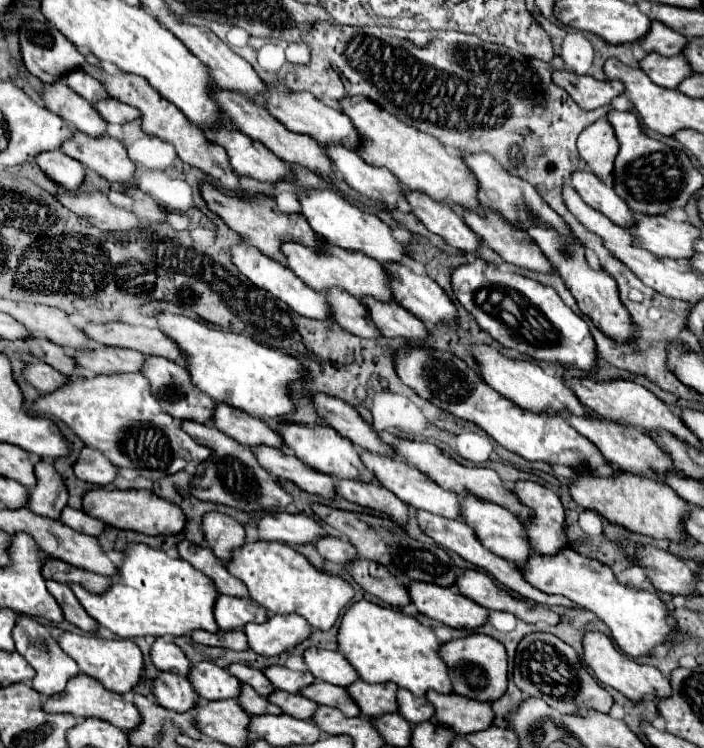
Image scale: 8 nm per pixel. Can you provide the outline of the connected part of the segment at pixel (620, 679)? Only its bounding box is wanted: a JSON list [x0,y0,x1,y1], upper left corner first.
[583,632,671,700]

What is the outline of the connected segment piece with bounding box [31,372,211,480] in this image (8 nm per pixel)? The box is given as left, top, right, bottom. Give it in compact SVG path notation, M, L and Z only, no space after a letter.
M123 372L123 374L99 374L95 378L81 378L81 376L69 376L65 386L41 394L33 404L31 412L41 412L43 416L53 416L63 420L77 436L79 440L89 446L99 450L111 464L123 466L123 468L133 468L139 470L141 476L149 480L159 480L167 474L175 474L179 470L185 470L189 466L197 466L203 460L209 458L211 450L207 446L197 444L189 434L181 430L175 418L171 418L167 412L161 410L157 404L157 398L149 392L149 382L143 374L135 372Z

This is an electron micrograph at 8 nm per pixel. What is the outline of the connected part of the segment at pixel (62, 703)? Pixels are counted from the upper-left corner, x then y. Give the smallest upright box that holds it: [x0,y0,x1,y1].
[43,674,139,732]

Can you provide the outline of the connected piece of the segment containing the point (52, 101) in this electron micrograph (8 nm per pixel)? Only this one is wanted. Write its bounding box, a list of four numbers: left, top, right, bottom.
[41,82,107,138]

